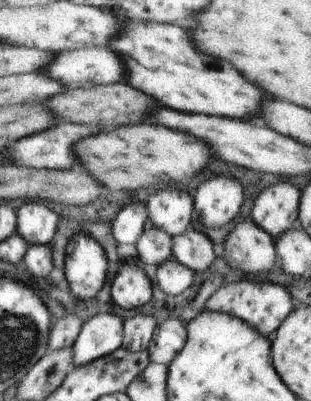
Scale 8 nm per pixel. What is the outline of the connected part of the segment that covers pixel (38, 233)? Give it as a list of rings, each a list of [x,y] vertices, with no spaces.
[[[24,202],[17,206],[16,231],[30,244],[51,244],[57,230],[59,215],[41,202]]]

